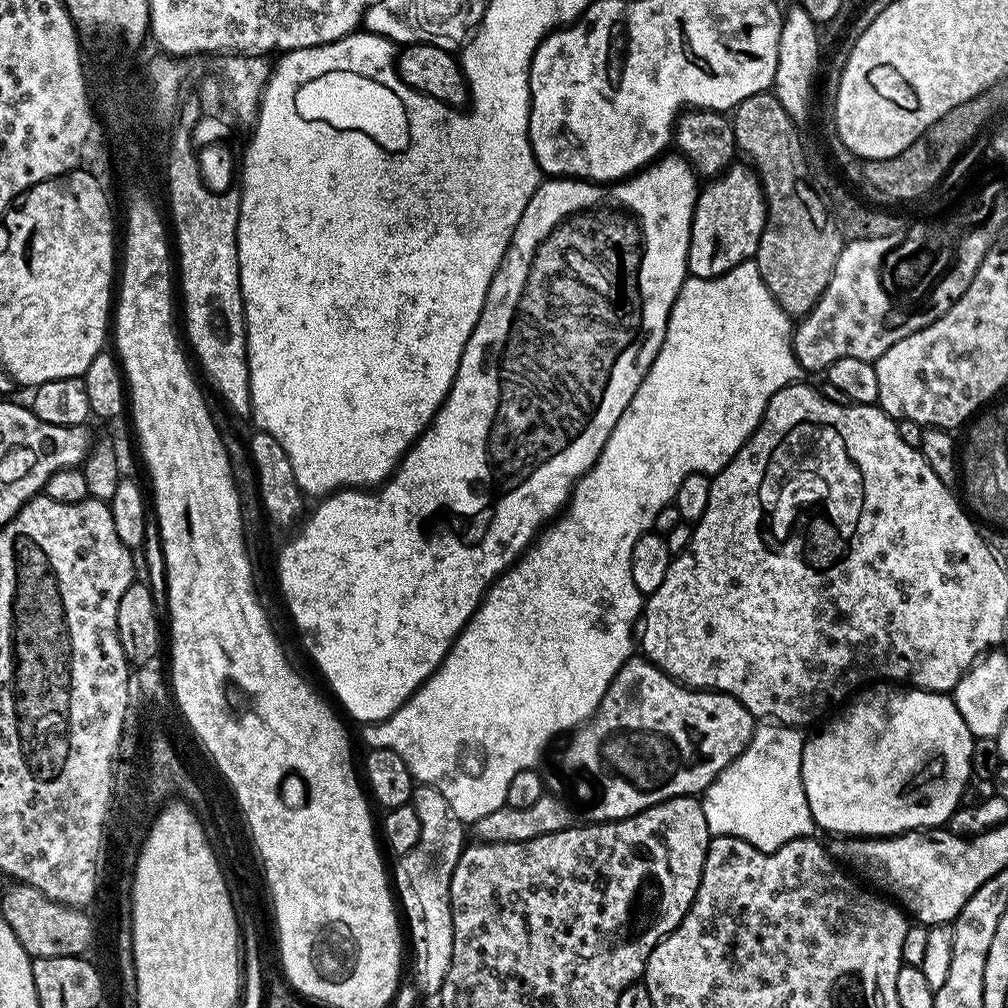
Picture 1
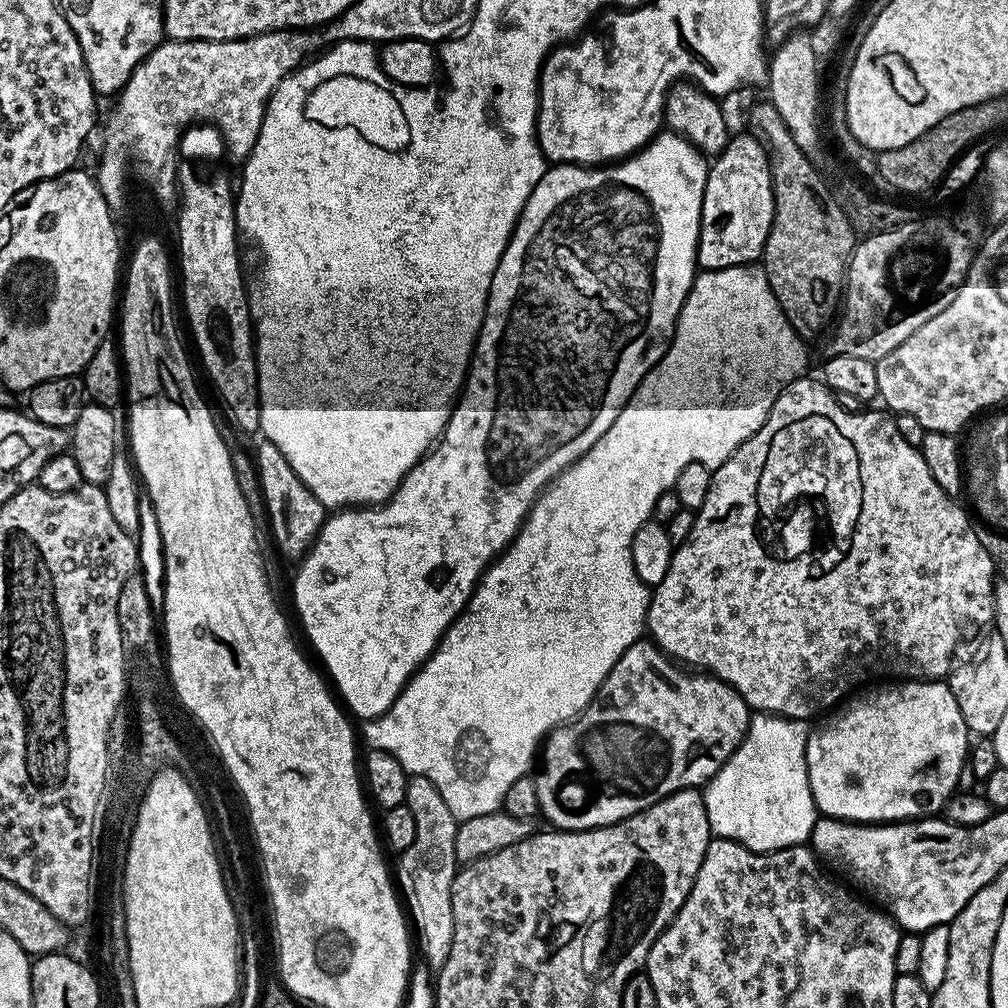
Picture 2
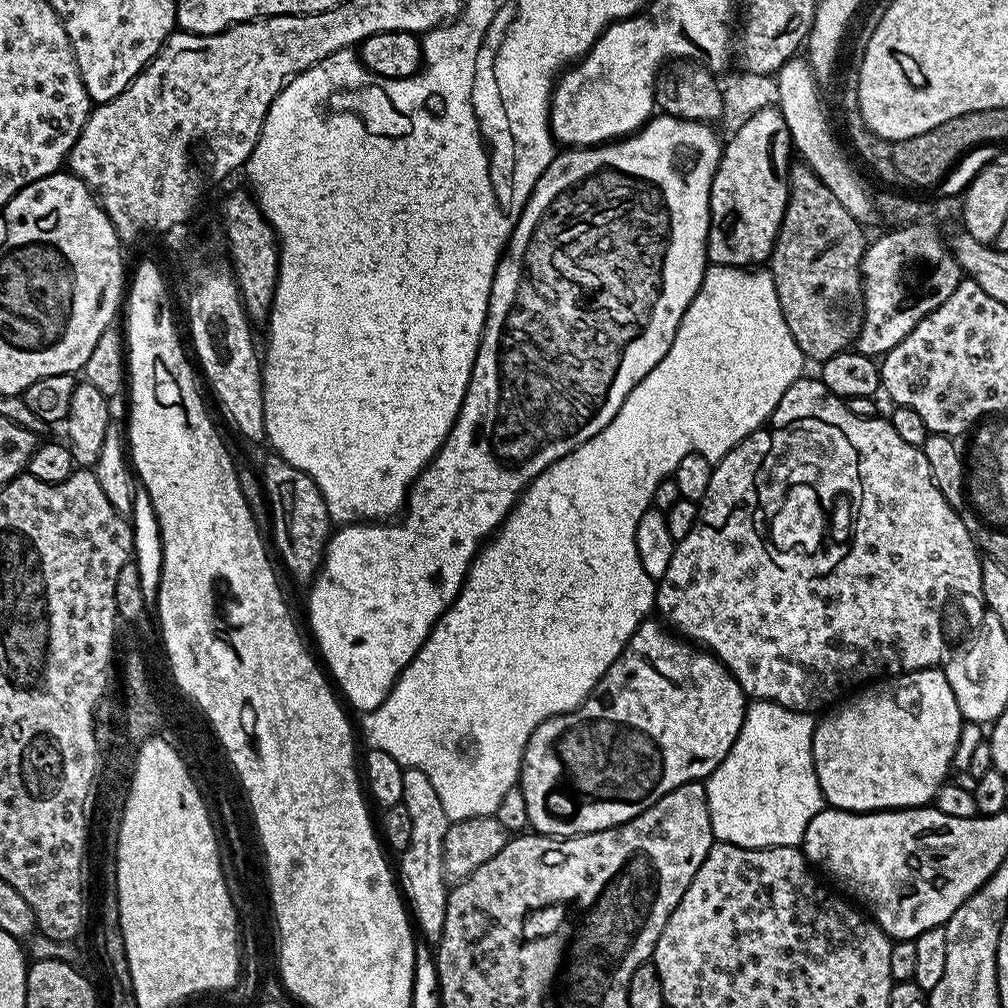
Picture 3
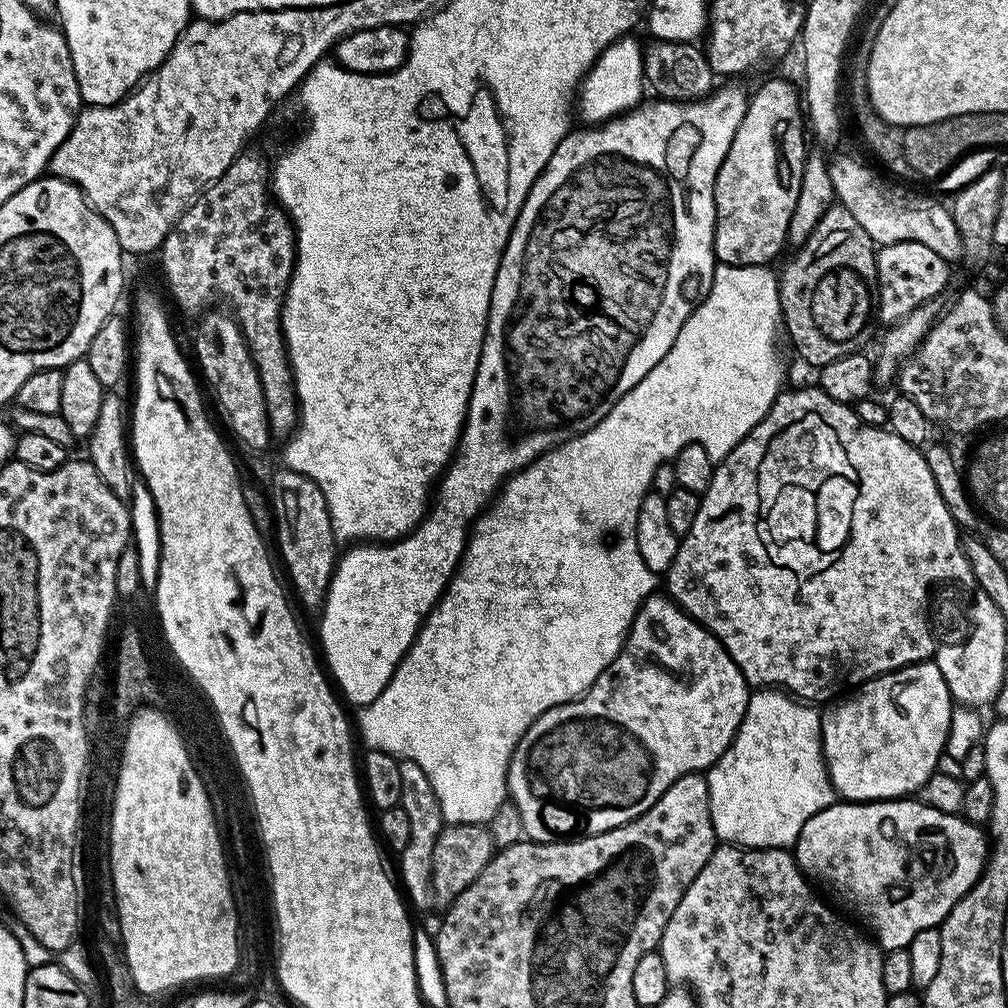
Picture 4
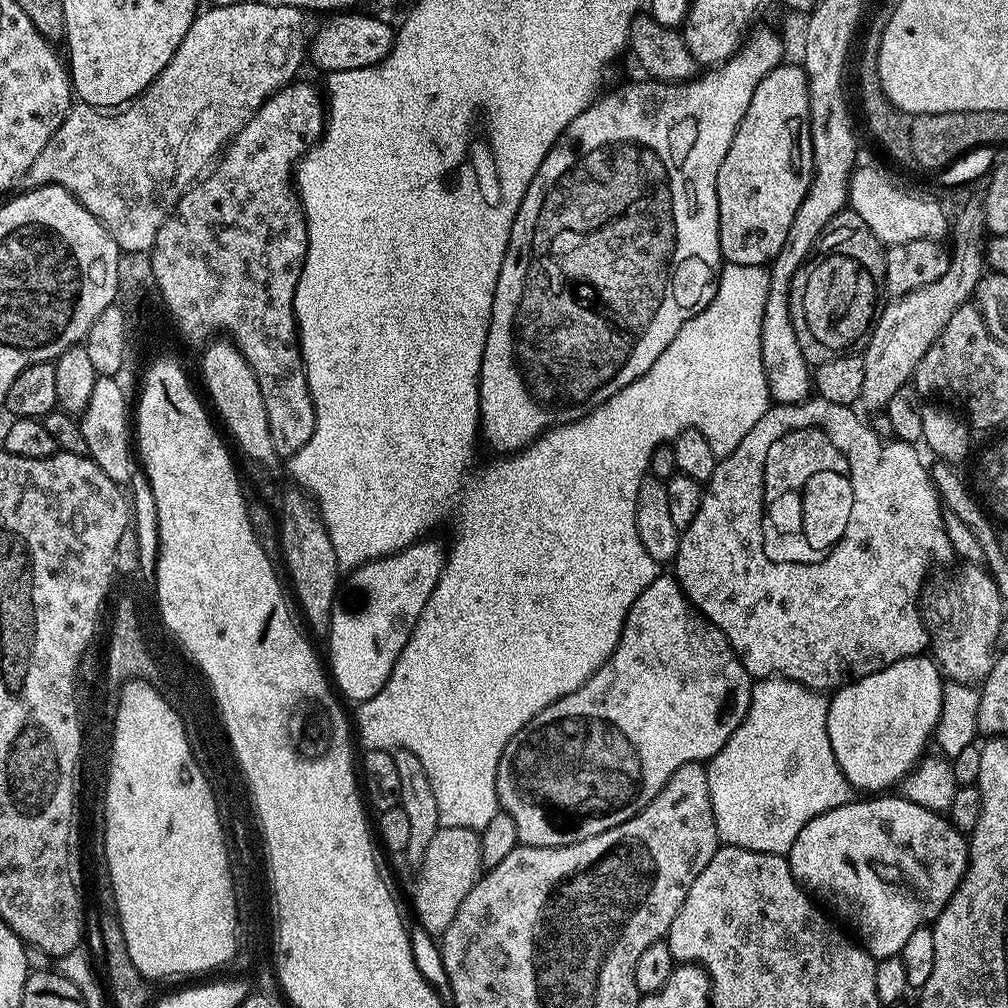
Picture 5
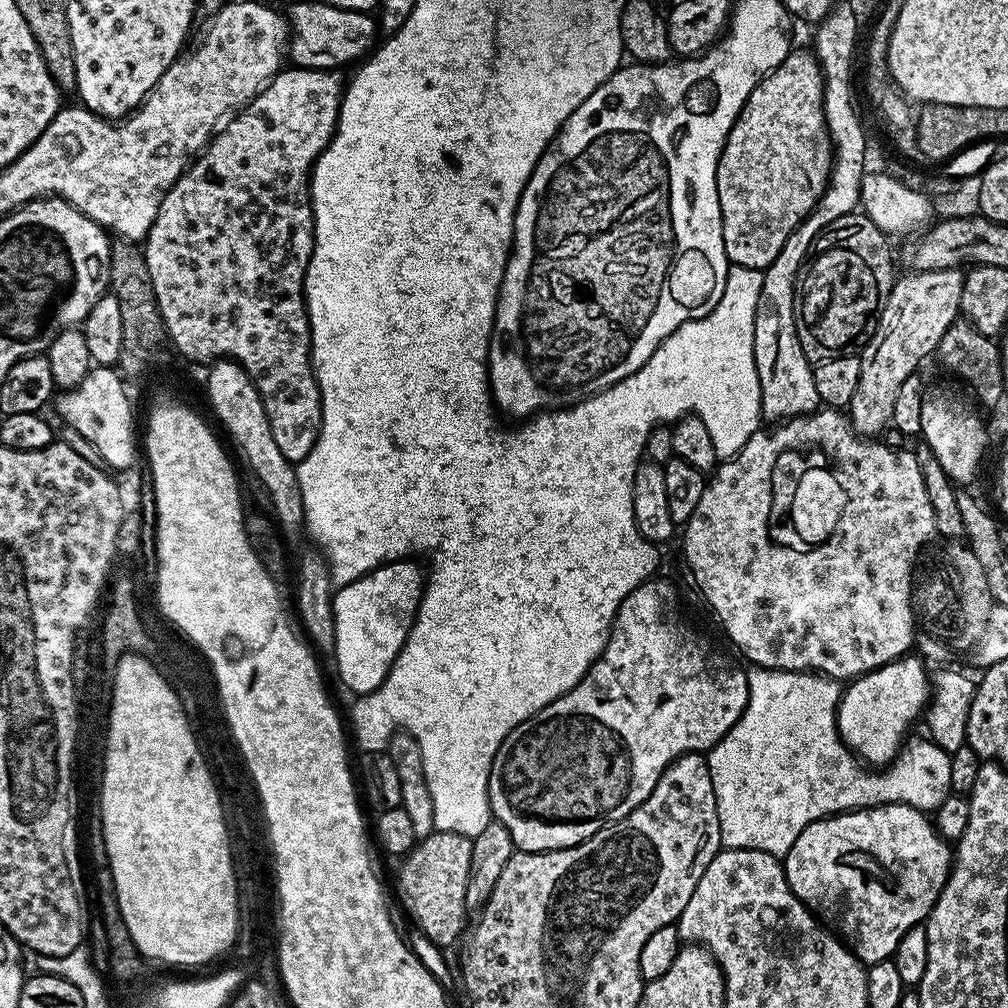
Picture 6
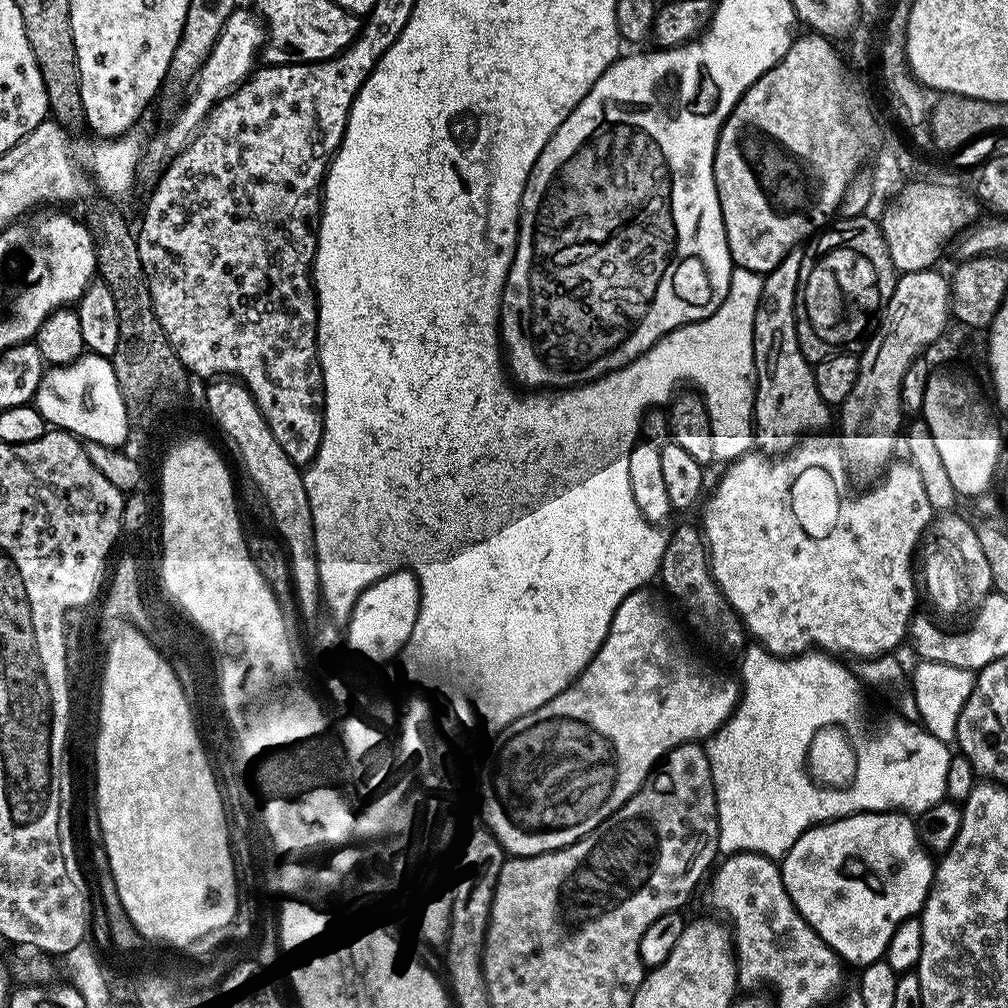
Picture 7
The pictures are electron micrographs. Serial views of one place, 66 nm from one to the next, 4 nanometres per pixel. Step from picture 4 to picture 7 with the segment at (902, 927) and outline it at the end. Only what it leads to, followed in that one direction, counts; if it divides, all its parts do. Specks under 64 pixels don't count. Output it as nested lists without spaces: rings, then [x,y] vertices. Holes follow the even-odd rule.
[[[856,812],[852,816],[841,816],[838,820],[829,820],[827,824],[817,824],[814,828],[806,829],[796,839],[794,846],[790,846],[788,853],[779,861],[779,865],[782,882],[786,886],[786,894],[790,894],[798,914],[802,914],[806,922],[810,922],[810,926],[822,938],[822,942],[826,942],[826,946],[833,948],[840,955],[841,961],[848,966],[851,964],[863,966],[884,959],[884,951],[890,946],[890,938],[894,938],[894,930],[898,930],[902,922],[919,917],[932,885],[934,871],[933,857],[920,840],[917,821],[903,812]]]

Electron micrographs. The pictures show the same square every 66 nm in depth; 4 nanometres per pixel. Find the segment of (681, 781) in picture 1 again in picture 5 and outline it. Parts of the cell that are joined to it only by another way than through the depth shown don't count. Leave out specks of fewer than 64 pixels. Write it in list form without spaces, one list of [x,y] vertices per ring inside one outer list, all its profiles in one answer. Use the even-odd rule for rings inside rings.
[[[672,574],[657,576],[650,586],[634,598],[630,610],[626,614],[626,622],[622,626],[620,641],[615,650],[610,654],[602,667],[600,667],[585,684],[578,686],[570,694],[558,698],[546,710],[542,710],[510,742],[506,742],[506,750],[502,750],[502,758],[498,762],[498,774],[496,775],[496,793],[500,799],[500,807],[503,812],[514,818],[514,826],[518,826],[518,838],[520,844],[529,844],[535,848],[557,848],[574,842],[582,842],[591,836],[602,834],[602,830],[610,830],[638,814],[656,797],[666,786],[666,782],[682,766],[697,762],[711,761],[726,746],[726,742],[734,734],[734,730],[744,721],[748,713],[748,707],[752,701],[752,685],[748,671],[742,666],[739,656],[732,651],[730,642],[718,626],[705,622],[694,611],[688,602],[680,584]]]

